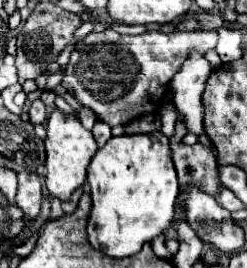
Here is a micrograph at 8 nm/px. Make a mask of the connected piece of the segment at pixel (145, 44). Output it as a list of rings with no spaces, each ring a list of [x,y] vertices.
[[[105,29],[101,33],[89,33],[85,39],[81,39],[73,53],[71,53],[71,61],[65,69],[63,75],[63,87],[75,95],[85,107],[93,109],[101,121],[105,121],[109,127],[115,125],[127,125],[129,121],[147,115],[147,113],[155,113],[163,101],[163,97],[167,95],[169,89],[169,81],[173,79],[173,75],[181,69],[181,63],[185,63],[185,59],[189,57],[191,51],[209,51],[217,45],[217,35],[215,31],[175,31],[175,33],[159,33],[159,31],[147,31],[143,35],[119,35],[113,29]]]

